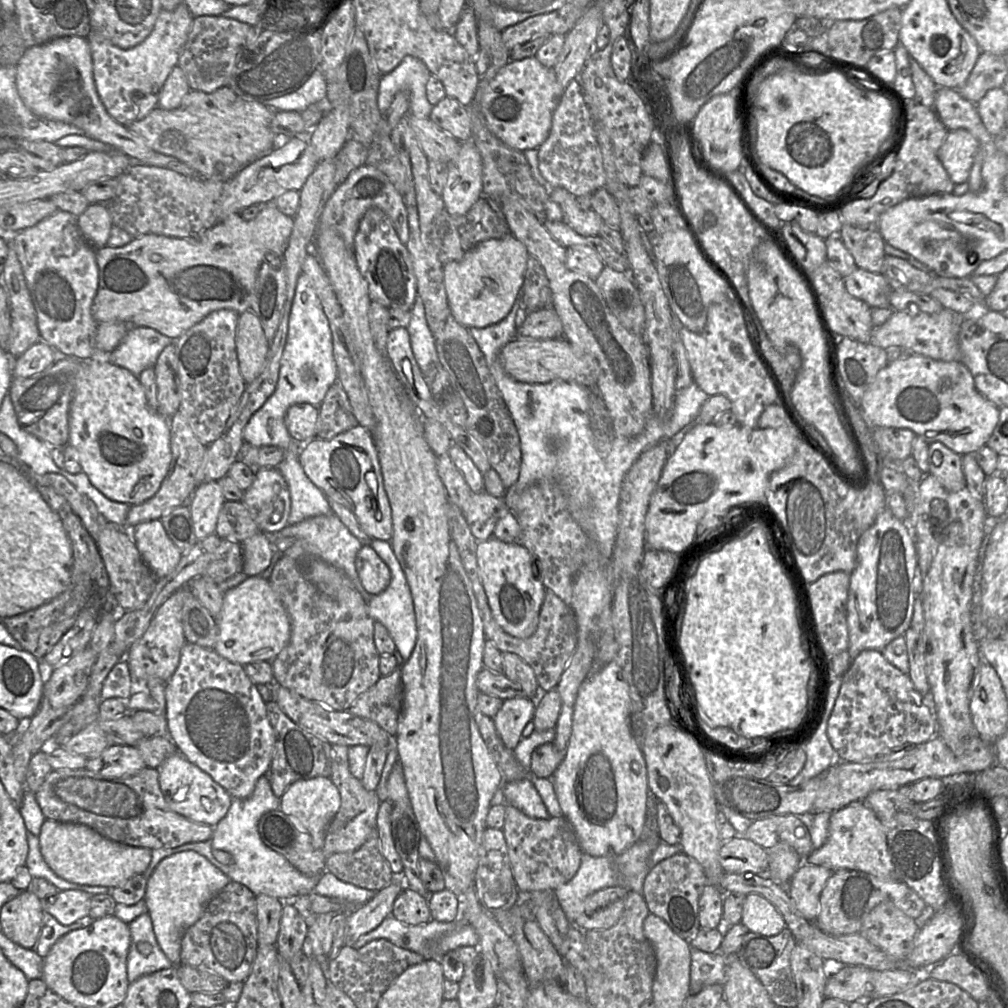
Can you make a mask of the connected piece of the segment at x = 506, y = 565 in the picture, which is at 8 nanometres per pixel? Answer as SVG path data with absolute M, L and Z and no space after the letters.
M492 536L478 542L476 556L493 618L511 636L530 637L536 631L546 592L531 554L519 542L505 543Z

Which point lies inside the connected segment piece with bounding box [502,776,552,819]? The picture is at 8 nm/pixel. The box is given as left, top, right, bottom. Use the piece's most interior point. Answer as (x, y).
(522, 794)

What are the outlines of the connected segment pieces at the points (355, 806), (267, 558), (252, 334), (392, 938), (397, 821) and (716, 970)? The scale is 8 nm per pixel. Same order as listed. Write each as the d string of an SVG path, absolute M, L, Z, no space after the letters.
M333 744L331 749L332 771L329 778L339 790L341 804L325 834L325 844L322 850L326 858L334 853L357 850L364 844L377 825L377 813L381 802L376 791L366 790L361 780L351 774L348 762L348 748L347 746Z
M258 532L241 543L243 572L247 576L258 576L271 563L275 546L264 532Z
M251 309L240 314L236 327L236 352L246 384L254 381L261 373L269 349L270 343L257 315Z
M390 914L390 916L387 916L375 929L362 935L352 947L359 949L367 943L377 939L388 940L398 947L422 955L425 959L437 959L439 957L441 959L444 954L451 950L456 950L462 946L479 945L479 936L474 928L466 921L461 921L461 919L455 919L452 922L440 922L430 919L427 923L410 925L399 921Z
M392 803L391 834L395 848L403 864L402 879L405 887L413 889L427 898L430 893L420 877L419 844L421 831L412 806Z
M690 946L690 985L722 984L724 987L726 957L719 951L703 952Z

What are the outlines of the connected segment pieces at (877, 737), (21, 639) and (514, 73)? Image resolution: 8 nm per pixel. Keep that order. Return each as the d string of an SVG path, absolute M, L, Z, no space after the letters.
M863 650L852 660L850 667L842 676L840 691L828 721L827 733L830 743L837 752L840 760L845 762L869 763L878 760L886 760L891 755L900 754L906 749L911 749L912 747L929 741L936 735L936 718L933 718L930 709L923 703L923 696L917 691L908 675L902 673L899 669L890 664L881 651Z
M35 484L35 486L47 505L59 515L70 540L73 552L71 580L68 587L51 601L25 613L3 618L2 622L12 637L18 641L22 650L41 660L72 627L79 613L90 603L94 596L95 579L97 579L97 587L108 590L109 593L109 577L94 539L66 499L50 486L40 484Z
M535 57L510 61L499 70L496 76L487 84L480 99L480 109L489 130L505 145L519 150L537 149L548 137L553 112L557 108L564 89L559 84L553 68L547 68Z

